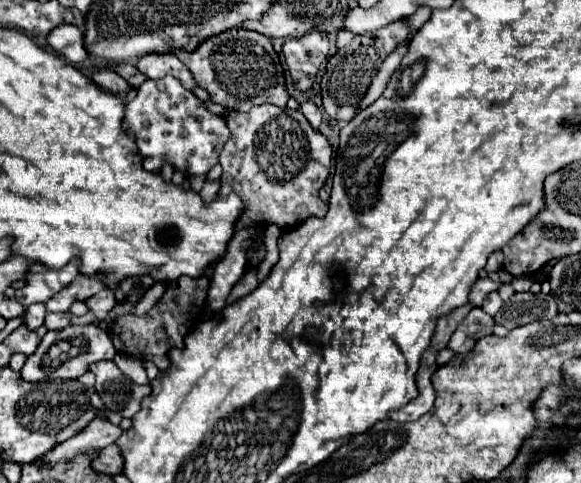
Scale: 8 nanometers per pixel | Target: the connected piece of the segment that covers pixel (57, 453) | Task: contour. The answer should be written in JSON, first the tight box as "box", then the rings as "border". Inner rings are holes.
{"box":[38,417,120,465],"border":[[[96,417],[84,431],[80,431],[80,435],[74,435],[72,439],[68,439],[68,443],[60,443],[50,449],[48,455],[40,457],[38,465],[54,465],[60,459],[74,459],[76,455],[86,451],[100,451],[112,445],[120,435],[120,425],[110,423],[106,417]]]}

